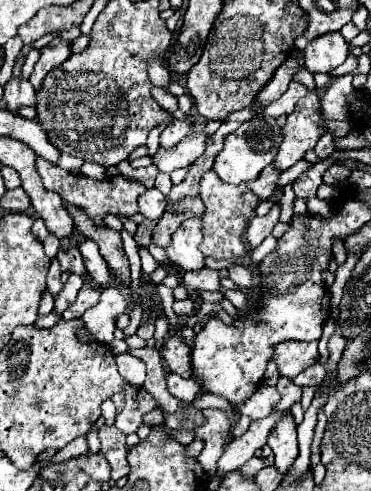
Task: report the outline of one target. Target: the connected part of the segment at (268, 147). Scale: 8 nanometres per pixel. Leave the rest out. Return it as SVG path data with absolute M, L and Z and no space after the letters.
M254 115L250 121L244 121L234 133L224 137L224 149L218 153L212 169L224 183L238 185L242 181L252 181L260 175L260 171L266 165L274 161L280 143L282 143L282 131L278 123L264 115Z

